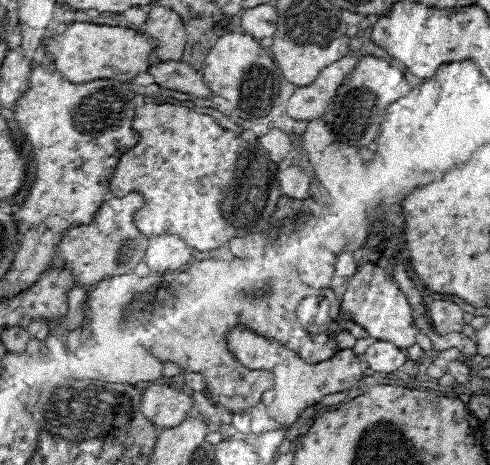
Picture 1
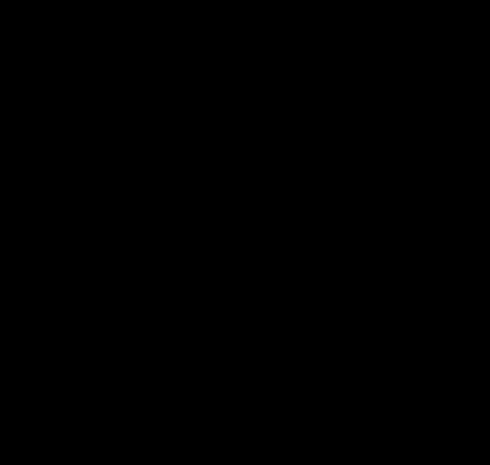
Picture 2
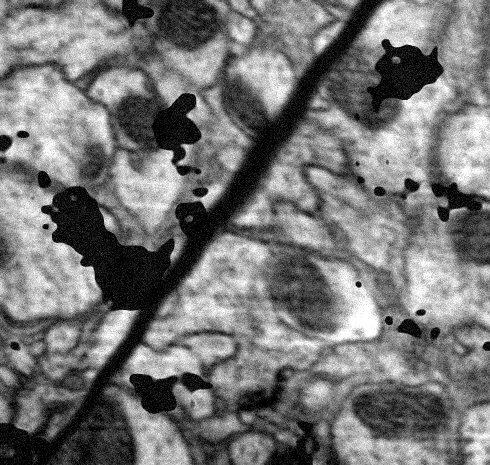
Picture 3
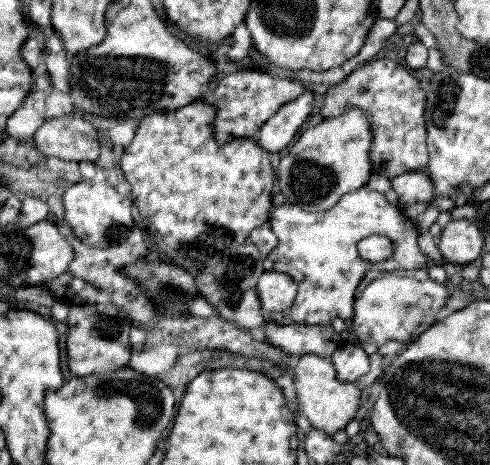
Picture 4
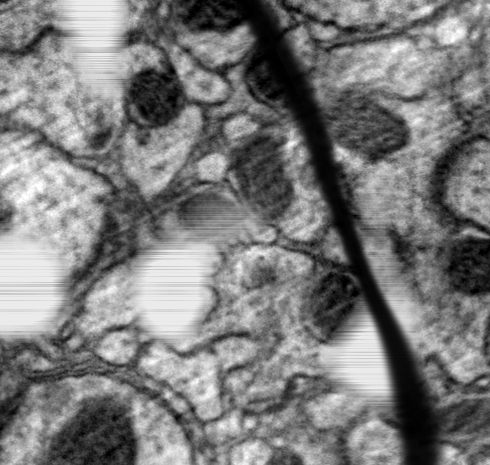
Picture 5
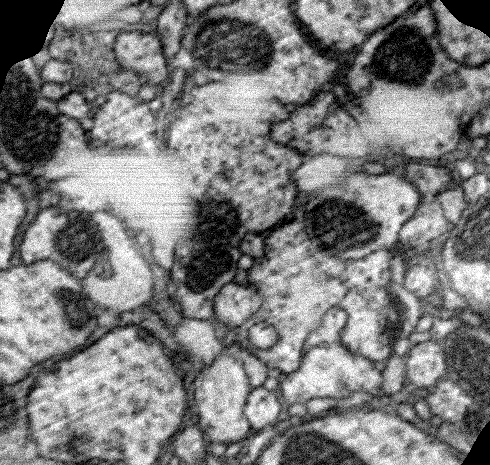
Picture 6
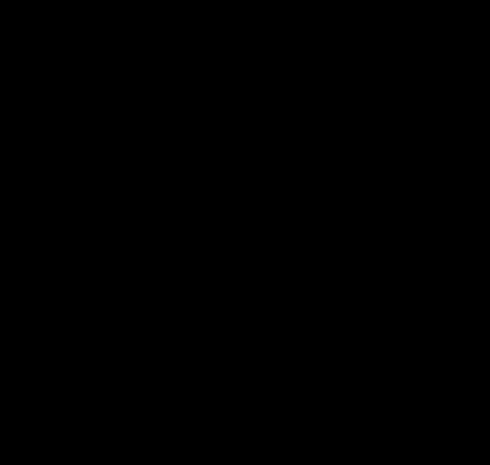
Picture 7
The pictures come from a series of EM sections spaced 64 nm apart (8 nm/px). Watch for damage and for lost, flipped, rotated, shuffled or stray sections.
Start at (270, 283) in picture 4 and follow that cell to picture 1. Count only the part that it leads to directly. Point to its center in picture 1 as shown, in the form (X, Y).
(317, 269)

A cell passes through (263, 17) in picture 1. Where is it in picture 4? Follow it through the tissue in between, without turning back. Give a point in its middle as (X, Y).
(33, 211)

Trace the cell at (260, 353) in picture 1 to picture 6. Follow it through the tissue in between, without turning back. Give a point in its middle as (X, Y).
(328, 369)

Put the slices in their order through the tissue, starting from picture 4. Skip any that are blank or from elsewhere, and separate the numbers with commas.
4, 6, 3, 5, 1

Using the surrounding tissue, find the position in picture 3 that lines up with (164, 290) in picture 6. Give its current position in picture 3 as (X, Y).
(169, 225)

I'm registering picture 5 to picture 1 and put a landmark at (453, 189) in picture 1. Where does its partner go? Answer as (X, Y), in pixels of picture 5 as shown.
(58, 171)

